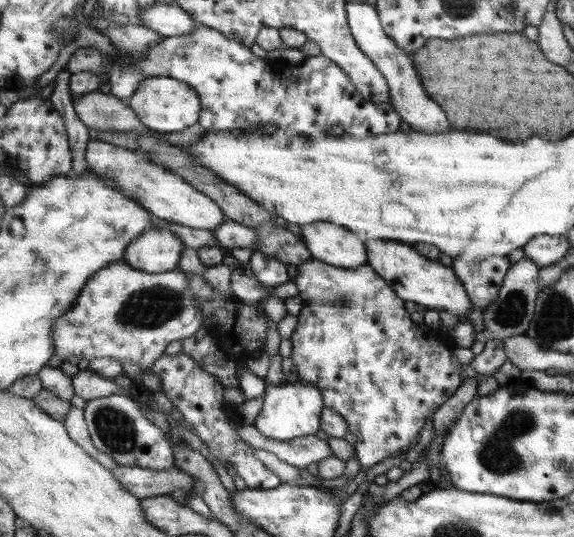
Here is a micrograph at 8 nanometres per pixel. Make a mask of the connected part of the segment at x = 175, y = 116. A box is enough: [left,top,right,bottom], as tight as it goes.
[125,76,201,134]

